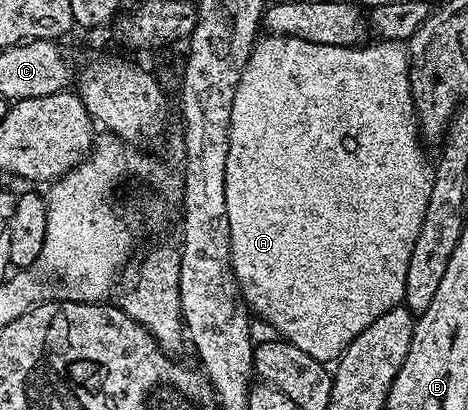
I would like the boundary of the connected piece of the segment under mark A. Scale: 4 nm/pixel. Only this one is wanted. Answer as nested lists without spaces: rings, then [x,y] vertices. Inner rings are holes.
[[[263,35],[255,43],[244,74],[236,86],[236,98],[232,98],[226,201],[228,223],[231,226],[231,264],[235,278],[238,279],[249,311],[257,319],[259,316],[264,323],[271,324],[281,339],[292,342],[292,346],[300,346],[304,354],[312,354],[312,358],[323,362],[337,361],[342,351],[361,332],[368,330],[368,326],[372,326],[372,322],[376,322],[380,314],[403,303],[408,258],[412,258],[412,246],[416,246],[416,234],[420,234],[420,222],[424,222],[424,210],[428,210],[432,168],[428,160],[426,164],[426,156],[422,153],[418,119],[414,113],[410,89],[410,57],[401,43],[384,39],[374,43],[378,44],[341,48],[291,36]]]

